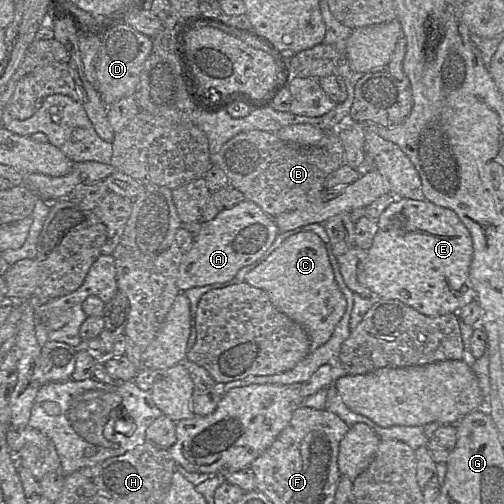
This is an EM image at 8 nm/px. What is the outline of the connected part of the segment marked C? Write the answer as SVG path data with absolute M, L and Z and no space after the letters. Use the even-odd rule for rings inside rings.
M312 231L299 232L285 239L246 275L244 282L264 291L278 311L306 330L311 352L329 340L347 307L346 297L335 280L325 244Z

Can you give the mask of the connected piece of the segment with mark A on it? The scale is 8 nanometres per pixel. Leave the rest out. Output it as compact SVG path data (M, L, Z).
M244 200L230 208L224 208L211 221L202 223L191 249L184 253L176 281L180 292L215 283L228 282L238 271L259 259L271 246L279 230L273 217L257 204Z

